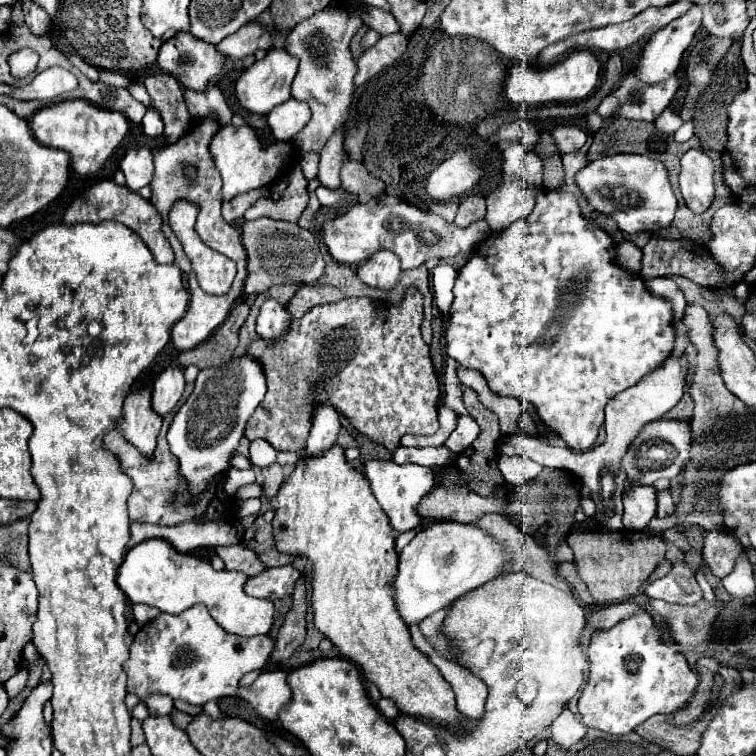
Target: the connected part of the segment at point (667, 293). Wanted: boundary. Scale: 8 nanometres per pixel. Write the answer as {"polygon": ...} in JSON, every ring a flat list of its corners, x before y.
{"polygon":[[654,278,654,280,648,280,646,286,648,286,648,290,654,292,656,296,662,296,662,298,670,300,670,302,672,302,672,310,674,310,674,320,676,320,676,322,682,320,682,316,684,316,684,306,686,306,688,302,686,302,682,290,674,284,672,278]]}

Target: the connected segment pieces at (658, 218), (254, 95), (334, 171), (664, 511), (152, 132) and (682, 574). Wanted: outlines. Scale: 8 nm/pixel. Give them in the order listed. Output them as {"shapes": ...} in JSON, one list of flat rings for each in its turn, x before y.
{"shapes":[[[618,154,598,158,576,174,576,182,586,194,588,202,600,212,610,216,616,214,612,218,616,218,620,230,628,234,658,232,670,226,678,208,678,200,672,192,668,176,664,174,664,166,648,156]],[[272,48,262,60,256,60,238,78,236,96,238,96,240,104,254,114,268,114,274,106,290,100,292,98,290,86,292,86,292,78,296,74,296,68,298,68,298,62,292,54,288,54,284,48]],[[346,122,336,128,336,134,332,134,332,138,324,144,324,150,320,152,318,180,324,188,330,188,330,190,340,190,342,188,340,168,346,162,346,152,342,148,344,132,346,132]],[[662,490,662,492,658,492,658,514,656,516,660,516,660,518,664,518,664,516,670,516,672,512,674,512,674,500,672,500,672,496,670,496,670,490]],[[148,110,146,116,144,116,144,120,142,120,142,128,144,128,144,132,148,136,156,138,156,136,162,136,164,122,162,122,162,118,160,118,160,114,156,110]],[[676,562,664,578,648,584,644,592,650,598,660,598,676,604,696,604,702,598,702,590,694,578,694,570,686,562]]]}

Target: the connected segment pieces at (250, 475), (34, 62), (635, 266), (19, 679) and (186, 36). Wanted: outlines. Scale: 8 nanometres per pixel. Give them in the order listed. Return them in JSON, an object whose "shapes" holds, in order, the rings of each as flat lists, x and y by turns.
{"shapes":[[[230,468,228,474,226,474,224,492,226,492,228,496,234,496,240,486,250,484,250,482,254,482,254,480,256,480,256,476,254,476,254,472,252,472,250,468,248,468,248,470,234,470,234,468]],[[22,48,18,52,14,52,10,58,10,74,16,78,16,80,22,80,26,78,28,74,32,74,38,66,38,54,30,48]],[[622,242,622,244,616,248,616,252,618,252,618,264,620,264,622,268,632,270,632,272,640,272,640,270,642,270,642,264,640,264,642,252,640,252,640,248,636,248,632,242]],[[20,670,18,674,14,674,8,682,6,682,6,692,8,696,18,696,24,688,26,688,26,682,28,682,28,672,26,670]],[[178,32,170,40,166,40,160,48,160,54,158,54,158,66,166,74,174,76,184,88,190,88,190,90,196,90,196,92,204,92,208,88,210,80,216,74,220,74,224,62,226,62,224,54,220,54,212,44,200,42,198,38,192,38,190,32]]]}

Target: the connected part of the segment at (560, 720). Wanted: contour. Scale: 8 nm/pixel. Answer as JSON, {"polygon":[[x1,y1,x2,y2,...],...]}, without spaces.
{"polygon":[[566,708,550,726,552,730,552,740,560,746,560,748,570,748,576,742,582,740,582,736,586,734,586,726,582,722,576,720,576,716]]}

